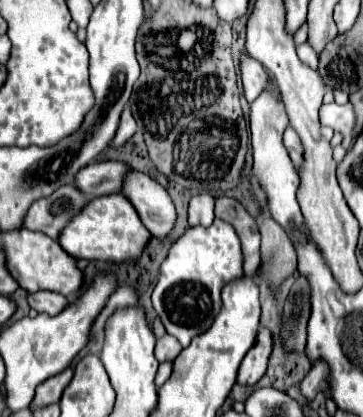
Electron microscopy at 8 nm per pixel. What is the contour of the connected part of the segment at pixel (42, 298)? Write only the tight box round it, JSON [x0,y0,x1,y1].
[28,291,70,315]

